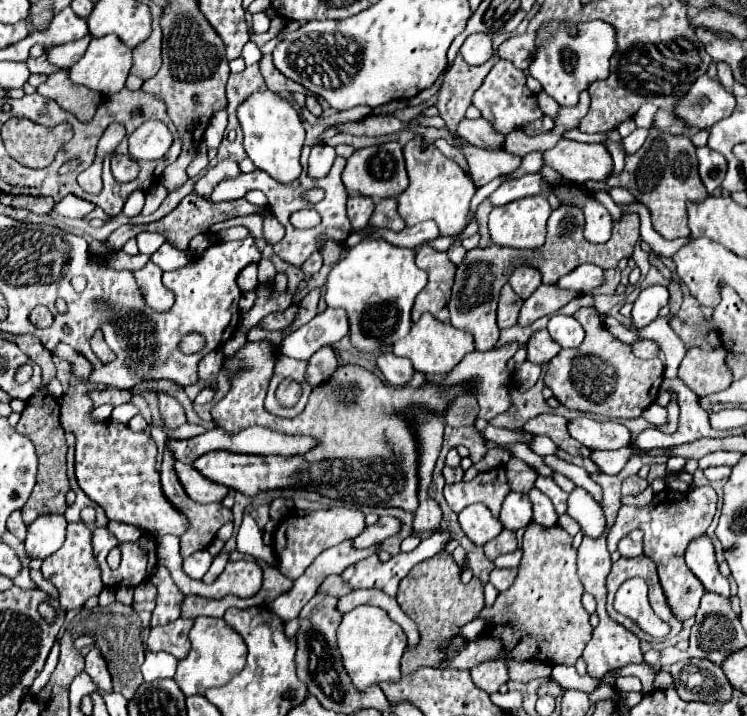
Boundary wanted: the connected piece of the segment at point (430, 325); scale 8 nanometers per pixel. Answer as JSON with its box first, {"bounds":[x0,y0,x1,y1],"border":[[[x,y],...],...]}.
{"bounds":[393,313,475,375],"border":[[[425,313],[417,323],[413,323],[411,331],[403,339],[399,339],[399,343],[395,343],[393,347],[393,353],[397,357],[411,359],[415,371],[425,375],[449,373],[465,357],[465,353],[471,351],[475,351],[475,347],[473,347],[473,337],[467,331],[453,327],[451,323],[441,323],[431,313]]]}

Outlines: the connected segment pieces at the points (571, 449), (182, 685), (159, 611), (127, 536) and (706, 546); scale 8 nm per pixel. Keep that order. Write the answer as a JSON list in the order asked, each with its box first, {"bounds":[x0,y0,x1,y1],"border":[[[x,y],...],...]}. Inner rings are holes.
[{"bounds":[523,413,589,457],"border":[[[547,413],[547,415],[537,415],[535,419],[529,419],[523,425],[523,431],[533,433],[533,435],[547,435],[559,449],[567,451],[569,455],[583,455],[589,457],[589,449],[583,447],[579,441],[575,441],[569,433],[567,433],[567,421],[559,415]]]},{"bounds":[173,617,247,695],"border":[[[197,617],[195,625],[189,633],[191,639],[191,651],[189,655],[179,661],[177,673],[173,681],[179,685],[179,689],[185,695],[195,695],[195,693],[205,693],[209,687],[219,687],[225,685],[231,677],[235,677],[237,671],[243,669],[245,657],[247,657],[247,647],[239,635],[223,621],[223,619],[213,619],[213,617]]]},{"bounds":[151,565,185,626],"border":[[[159,565],[155,569],[155,575],[151,577],[153,585],[157,587],[157,609],[153,611],[151,617],[151,626],[165,625],[169,621],[173,621],[175,617],[179,617],[179,609],[181,603],[185,599],[185,595],[175,587],[171,573],[167,571],[167,567]]]},{"bounds":[107,521,141,541],"border":[[[109,521],[107,529],[119,539],[119,541],[137,541],[141,537],[141,529],[131,527],[131,525],[123,525],[116,521]]]},{"bounds":[685,535,731,597],"border":[[[707,535],[697,537],[685,553],[687,567],[697,575],[697,579],[703,583],[705,591],[719,593],[723,597],[731,597],[729,593],[729,581],[719,573],[717,561],[715,561],[715,549]]]}]

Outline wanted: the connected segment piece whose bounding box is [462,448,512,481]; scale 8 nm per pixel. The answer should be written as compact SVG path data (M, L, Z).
M502 448L490 449L479 463L465 471L462 481L472 480L478 472L487 471L500 465L504 466L511 457L512 455L508 450Z

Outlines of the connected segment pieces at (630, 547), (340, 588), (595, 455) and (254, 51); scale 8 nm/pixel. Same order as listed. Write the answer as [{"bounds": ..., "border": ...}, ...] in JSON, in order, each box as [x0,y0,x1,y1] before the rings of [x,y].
[{"bounds":[619,529,643,557],"border":[[[635,529],[635,531],[627,533],[619,541],[619,553],[623,557],[639,557],[643,553],[643,531]]]},{"bounds":[319,575,353,597],"border":[[[329,575],[323,585],[319,587],[319,593],[327,593],[327,595],[333,595],[333,597],[343,597],[347,593],[351,593],[353,589],[347,585],[345,589],[345,581],[341,579],[341,575]]]},{"bounds":[591,447,633,475],"border":[[[631,447],[617,449],[617,451],[593,451],[591,453],[591,461],[597,465],[599,473],[617,475],[623,469],[623,465],[627,463],[631,453],[633,453]]]},{"bounds":[243,41,261,65],"border":[[[249,41],[243,47],[243,59],[245,59],[247,65],[253,65],[253,63],[259,63],[261,61],[261,51],[259,51],[259,47],[253,41]]]}]

